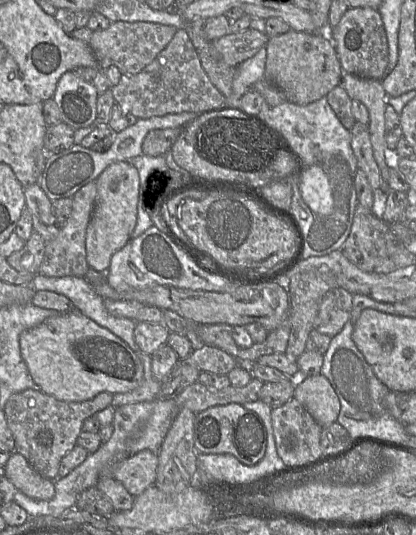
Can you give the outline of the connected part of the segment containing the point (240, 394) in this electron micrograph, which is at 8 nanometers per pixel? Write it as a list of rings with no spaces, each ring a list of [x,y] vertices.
[[[253,377],[244,387],[230,385],[224,389],[208,387],[200,382],[187,386],[175,399],[178,407],[185,407],[194,413],[200,413],[209,407],[259,400],[260,390],[264,382]]]

